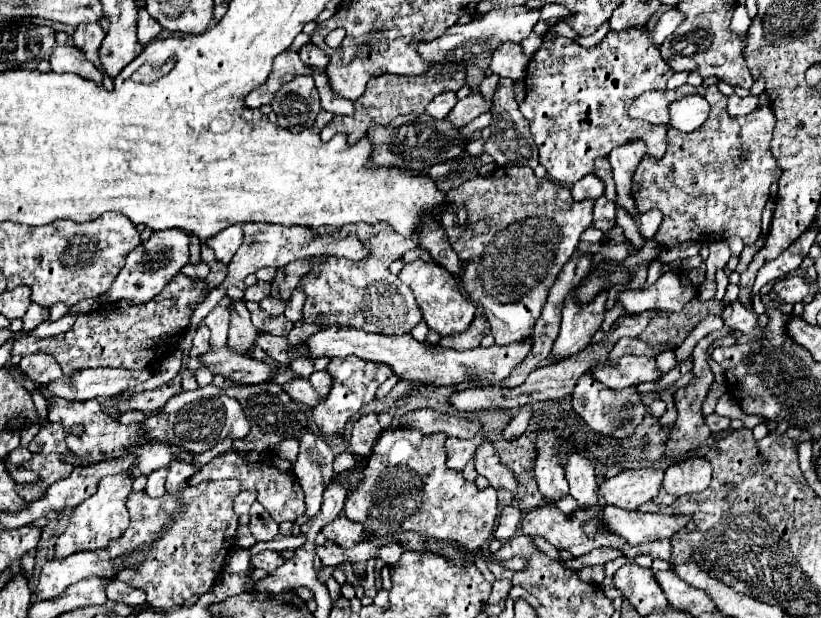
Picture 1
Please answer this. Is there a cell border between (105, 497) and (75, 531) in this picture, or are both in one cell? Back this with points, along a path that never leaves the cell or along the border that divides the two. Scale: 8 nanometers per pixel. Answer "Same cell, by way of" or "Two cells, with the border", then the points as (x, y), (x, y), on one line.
Same cell, by way of (90, 514)

